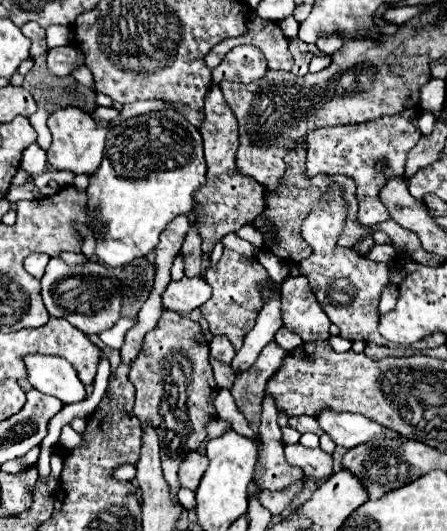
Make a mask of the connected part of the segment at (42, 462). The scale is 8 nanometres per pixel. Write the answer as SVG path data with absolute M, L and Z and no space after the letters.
M49 446L49 454L45 454L45 452L39 454L39 460L37 460L39 480L47 480L49 478L49 458L51 458L51 450L53 450L53 446Z

